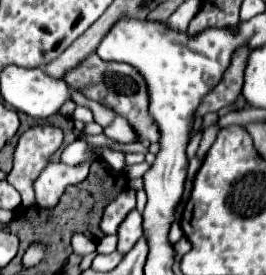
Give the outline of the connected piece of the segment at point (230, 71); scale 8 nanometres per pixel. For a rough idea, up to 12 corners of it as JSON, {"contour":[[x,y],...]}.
{"contour":[[248,46],[234,50],[222,80],[202,98],[196,116],[238,100]]}

